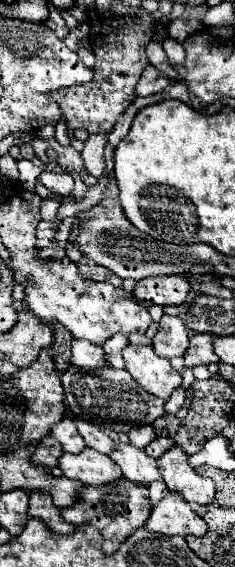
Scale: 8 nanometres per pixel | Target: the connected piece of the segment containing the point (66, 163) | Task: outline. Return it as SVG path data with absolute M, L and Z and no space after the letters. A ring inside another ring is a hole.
M51 140L51 148L57 150L57 154L59 154L57 164L59 164L65 172L77 172L77 174L81 176L83 184L87 184L87 186L97 184L97 178L93 178L93 176L85 170L83 158L81 158L81 154L79 154L77 150L73 150L71 146L61 146L57 140Z

